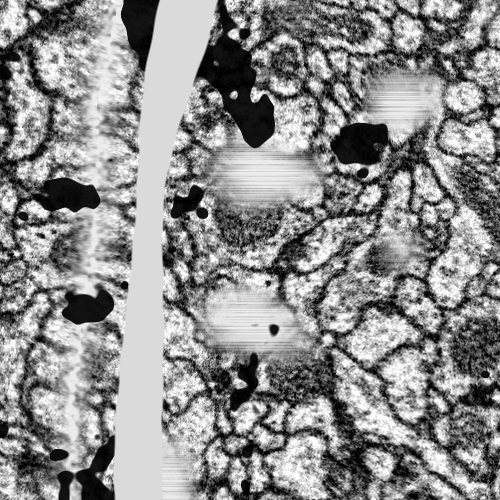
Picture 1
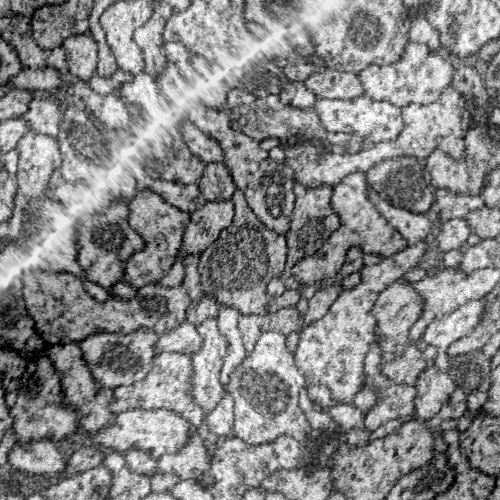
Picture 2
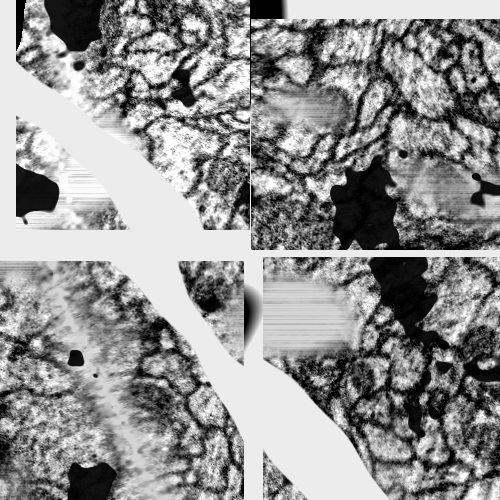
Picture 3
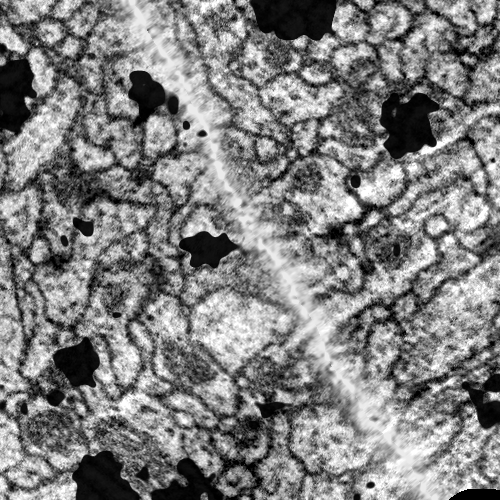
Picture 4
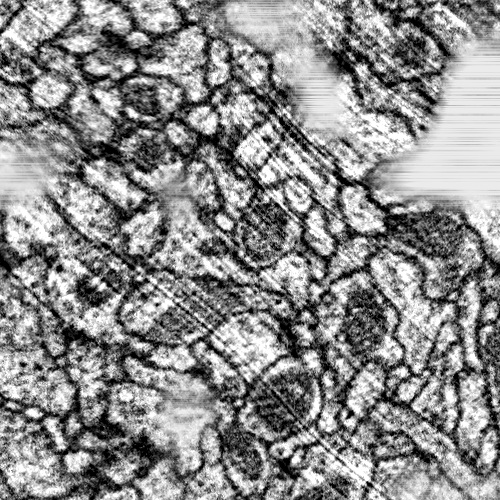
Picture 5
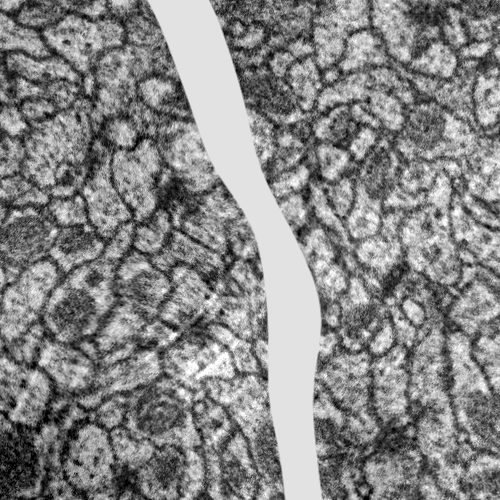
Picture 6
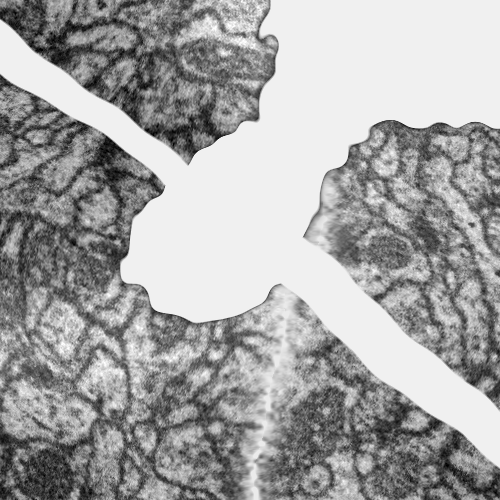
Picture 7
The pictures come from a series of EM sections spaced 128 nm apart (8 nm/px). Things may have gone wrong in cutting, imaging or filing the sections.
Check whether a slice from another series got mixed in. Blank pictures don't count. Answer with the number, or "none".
none

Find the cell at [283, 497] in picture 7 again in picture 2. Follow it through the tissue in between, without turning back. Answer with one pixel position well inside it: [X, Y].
[486, 147]

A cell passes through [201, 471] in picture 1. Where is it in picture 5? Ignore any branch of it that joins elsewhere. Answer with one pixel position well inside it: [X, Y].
[352, 327]

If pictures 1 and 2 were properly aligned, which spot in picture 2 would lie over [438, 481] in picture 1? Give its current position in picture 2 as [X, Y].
[499, 61]

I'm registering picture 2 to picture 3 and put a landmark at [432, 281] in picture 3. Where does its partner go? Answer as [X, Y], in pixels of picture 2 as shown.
[91, 259]

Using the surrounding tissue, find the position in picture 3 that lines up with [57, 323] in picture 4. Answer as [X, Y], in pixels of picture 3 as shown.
[215, 22]

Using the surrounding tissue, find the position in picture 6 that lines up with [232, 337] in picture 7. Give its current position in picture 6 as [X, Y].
[211, 328]

